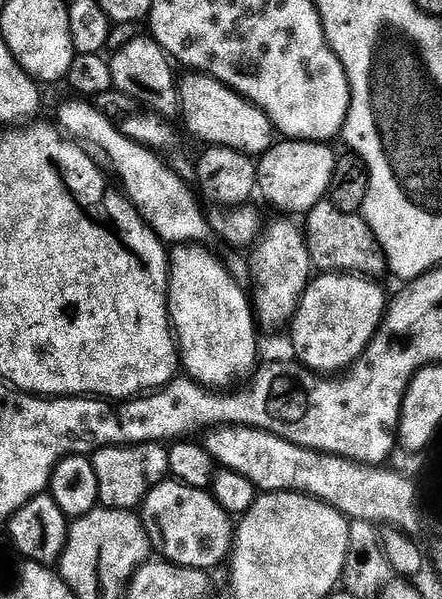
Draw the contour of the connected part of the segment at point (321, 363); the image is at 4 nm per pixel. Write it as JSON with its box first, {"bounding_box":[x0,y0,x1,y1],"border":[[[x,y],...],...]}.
{"bounding_box":[288,272,388,374],"border":[[[327,272],[318,274],[310,281],[300,298],[300,306],[296,310],[293,320],[288,325],[290,340],[294,343],[297,363],[304,365],[319,374],[334,374],[345,370],[362,357],[362,352],[372,342],[372,338],[382,325],[382,317],[386,315],[388,295],[381,288],[379,281],[357,274],[343,274],[341,272]]]}

